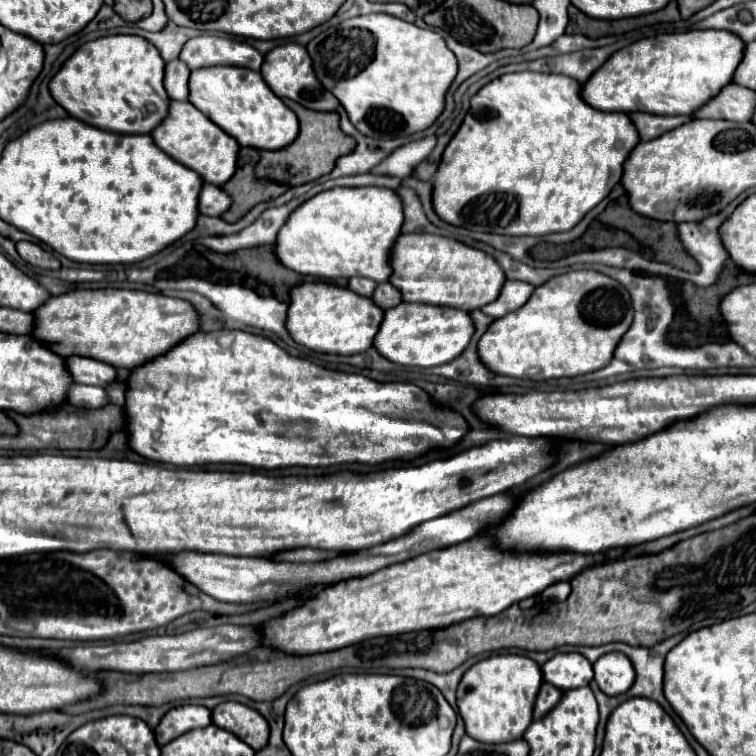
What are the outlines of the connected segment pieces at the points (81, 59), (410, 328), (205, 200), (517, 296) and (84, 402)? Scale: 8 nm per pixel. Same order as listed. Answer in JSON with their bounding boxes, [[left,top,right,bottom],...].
[[50,36,170,134],[374,302,474,366],[200,184,232,216],[482,280,534,318],[70,384,110,408]]

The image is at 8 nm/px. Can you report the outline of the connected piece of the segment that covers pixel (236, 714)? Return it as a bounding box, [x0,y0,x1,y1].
[212,702,270,750]

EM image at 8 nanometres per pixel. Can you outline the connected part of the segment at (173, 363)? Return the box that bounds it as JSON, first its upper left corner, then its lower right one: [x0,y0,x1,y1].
[126,330,469,470]

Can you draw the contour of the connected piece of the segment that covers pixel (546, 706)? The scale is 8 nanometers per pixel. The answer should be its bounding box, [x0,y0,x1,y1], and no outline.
[532,682,562,720]

